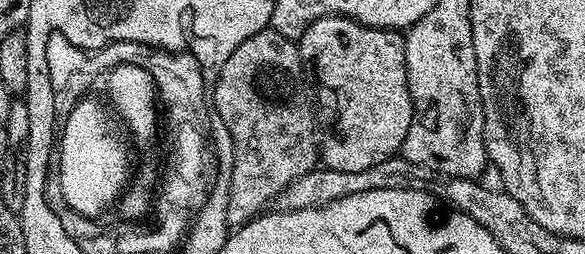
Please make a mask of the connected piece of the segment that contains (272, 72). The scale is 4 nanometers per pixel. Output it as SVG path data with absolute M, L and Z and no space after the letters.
M266 29L258 32L254 36L250 36L250 40L242 40L242 44L238 44L238 48L234 48L234 52L230 52L230 60L226 60L226 64L222 64L220 75L217 76L212 87L212 104L214 107L215 117L218 119L219 125L226 128L226 132L230 132L230 140L232 141L232 171L230 172L230 196L228 197L228 207L226 208L226 220L229 227L244 226L253 218L260 217L273 205L274 199L282 193L288 185L294 180L298 180L298 176L306 176L311 170L317 169L318 166L318 138L316 142L316 118L312 115L312 106L308 103L308 94L304 91L304 66L305 63L300 57L300 47L295 41L286 36L282 36L277 30Z

